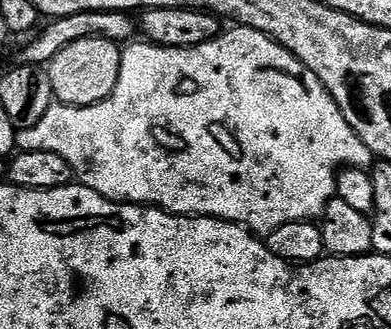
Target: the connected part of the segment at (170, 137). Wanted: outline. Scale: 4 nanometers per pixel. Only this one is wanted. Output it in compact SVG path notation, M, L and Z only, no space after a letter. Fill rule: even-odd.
M234 26L232 30L226 30L218 39L194 47L157 47L148 41L130 42L121 52L121 72L111 97L90 107L54 105L47 109L47 113L43 113L43 121L39 121L39 125L31 125L31 129L17 132L17 147L22 151L59 153L59 157L63 157L63 161L71 165L74 176L84 186L117 203L159 207L173 215L206 215L212 219L226 219L229 223L248 227L258 237L270 235L275 229L279 229L279 225L287 225L291 221L316 220L325 211L329 200L334 198L337 172L342 167L368 168L375 157L367 149L367 145L363 145L355 129L351 129L339 105L333 100L331 93L327 93L319 77L311 73L311 69L302 65L286 47L255 29Z

